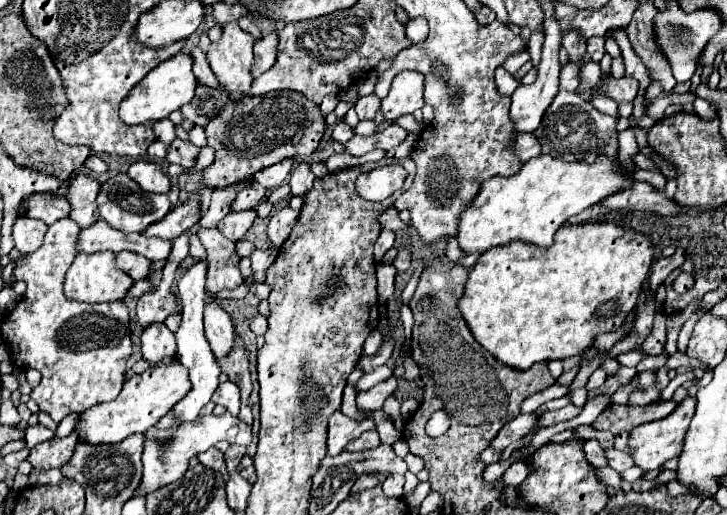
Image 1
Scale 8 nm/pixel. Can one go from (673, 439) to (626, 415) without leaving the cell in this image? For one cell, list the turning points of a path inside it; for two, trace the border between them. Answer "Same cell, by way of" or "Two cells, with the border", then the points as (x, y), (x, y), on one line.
Two cells, with the border (629, 433), (637, 426), (654, 422), (655, 420), (662, 420), (670, 416), (677, 409), (678, 404)

